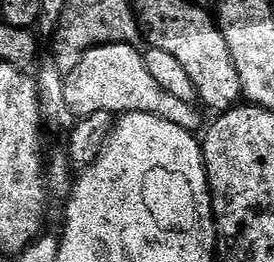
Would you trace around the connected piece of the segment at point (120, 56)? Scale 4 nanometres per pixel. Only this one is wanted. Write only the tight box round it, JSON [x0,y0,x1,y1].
[64,42,205,132]

